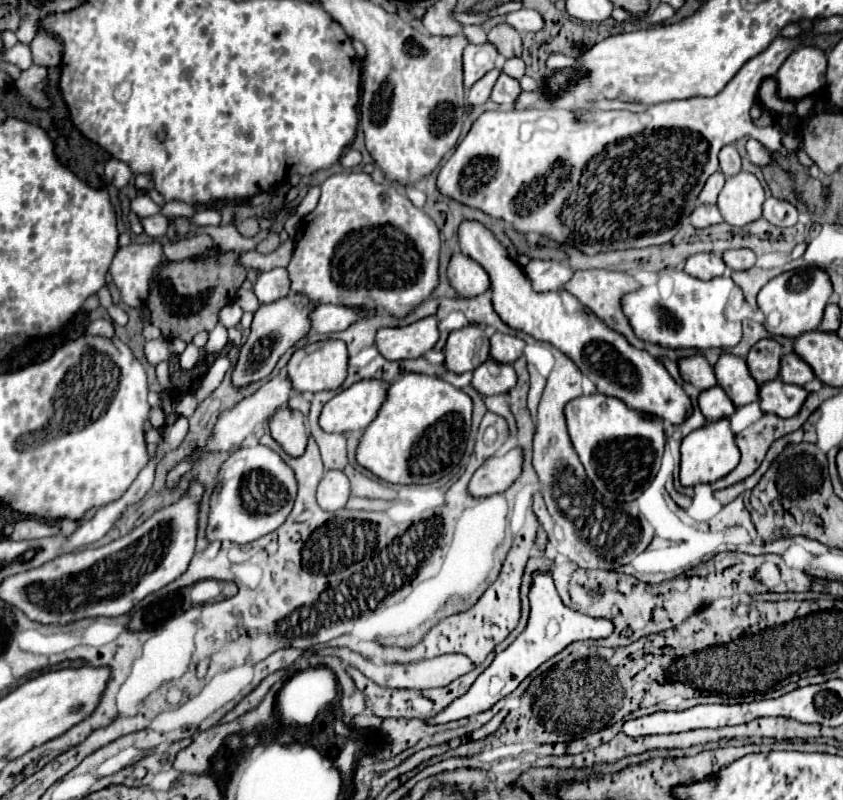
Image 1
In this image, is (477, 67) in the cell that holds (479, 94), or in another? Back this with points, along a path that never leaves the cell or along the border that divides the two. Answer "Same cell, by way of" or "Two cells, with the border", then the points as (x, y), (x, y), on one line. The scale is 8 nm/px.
Two cells, with the border (466, 91), (471, 89), (475, 82), (481, 80), (487, 72), (500, 66)

